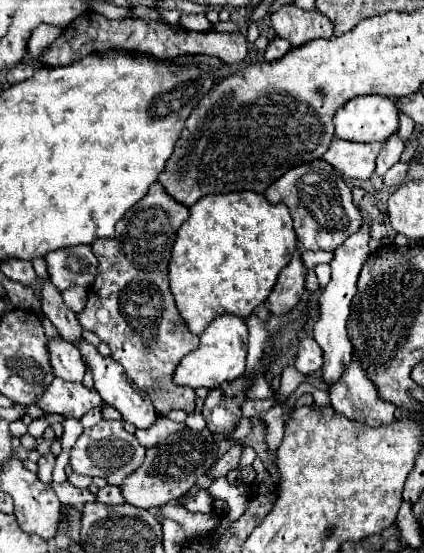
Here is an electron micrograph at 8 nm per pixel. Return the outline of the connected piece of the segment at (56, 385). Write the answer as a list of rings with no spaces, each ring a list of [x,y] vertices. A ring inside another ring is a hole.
[[[54,377],[44,395],[36,401],[36,405],[46,413],[56,413],[74,419],[80,419],[98,403],[102,403],[102,399],[96,389],[90,391],[82,383],[68,383],[58,377]]]

